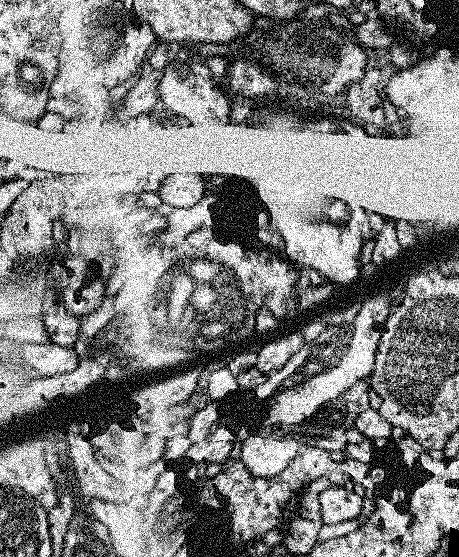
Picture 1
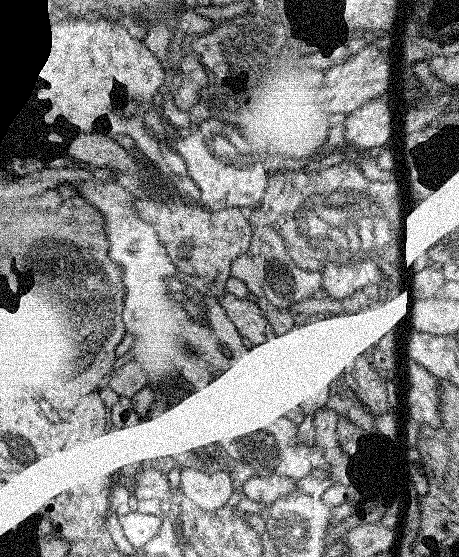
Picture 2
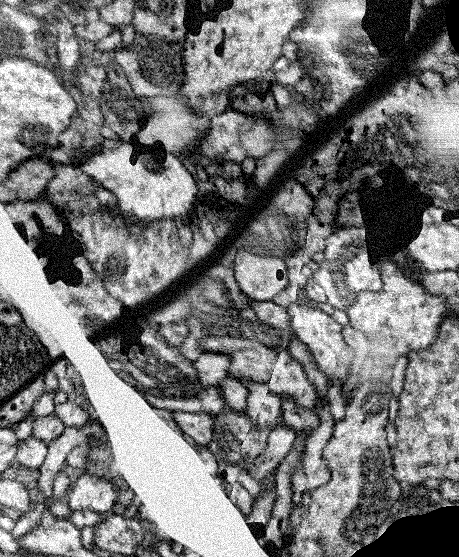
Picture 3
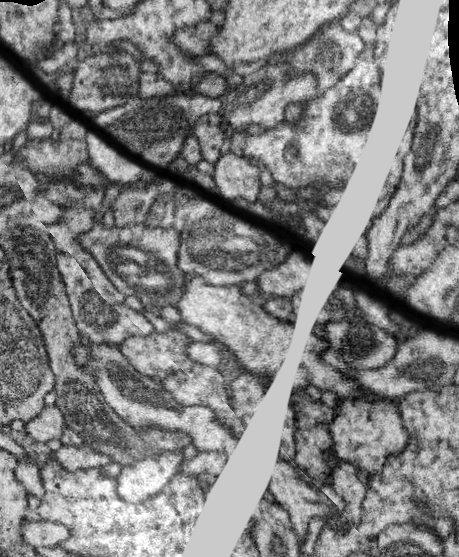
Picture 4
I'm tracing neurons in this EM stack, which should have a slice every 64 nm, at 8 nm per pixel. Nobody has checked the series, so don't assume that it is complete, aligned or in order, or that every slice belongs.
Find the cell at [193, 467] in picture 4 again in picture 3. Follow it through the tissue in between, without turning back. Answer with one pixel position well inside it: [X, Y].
[198, 427]

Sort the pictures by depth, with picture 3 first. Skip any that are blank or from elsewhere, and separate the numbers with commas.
3, 2, 1, 4

